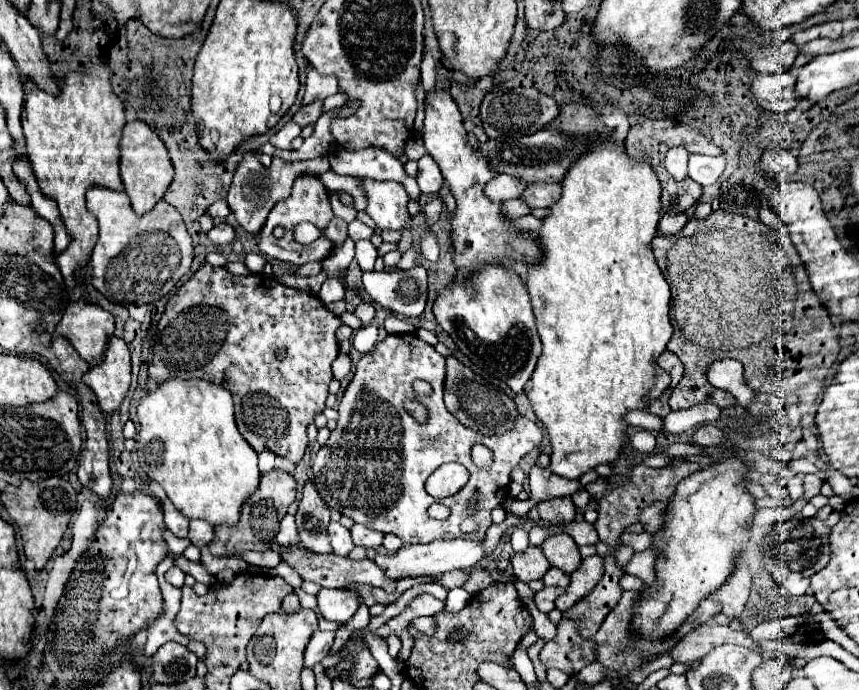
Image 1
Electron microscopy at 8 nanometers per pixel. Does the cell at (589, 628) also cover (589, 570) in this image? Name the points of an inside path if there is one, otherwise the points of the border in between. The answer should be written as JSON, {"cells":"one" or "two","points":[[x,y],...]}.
{"cells":"two","points":[[563,614],[580,601],[581,598],[590,593],[604,576],[605,565],[603,558]]}

